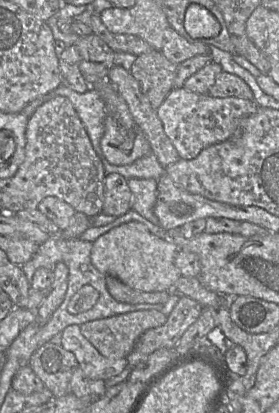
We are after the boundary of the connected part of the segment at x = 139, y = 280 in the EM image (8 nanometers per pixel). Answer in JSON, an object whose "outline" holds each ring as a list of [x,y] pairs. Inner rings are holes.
{"outline":[[[137,221],[121,224],[93,242],[90,254],[92,265],[105,276],[113,276],[132,289],[161,292],[174,288],[181,277],[175,265],[178,247],[170,240],[152,234]]]}

